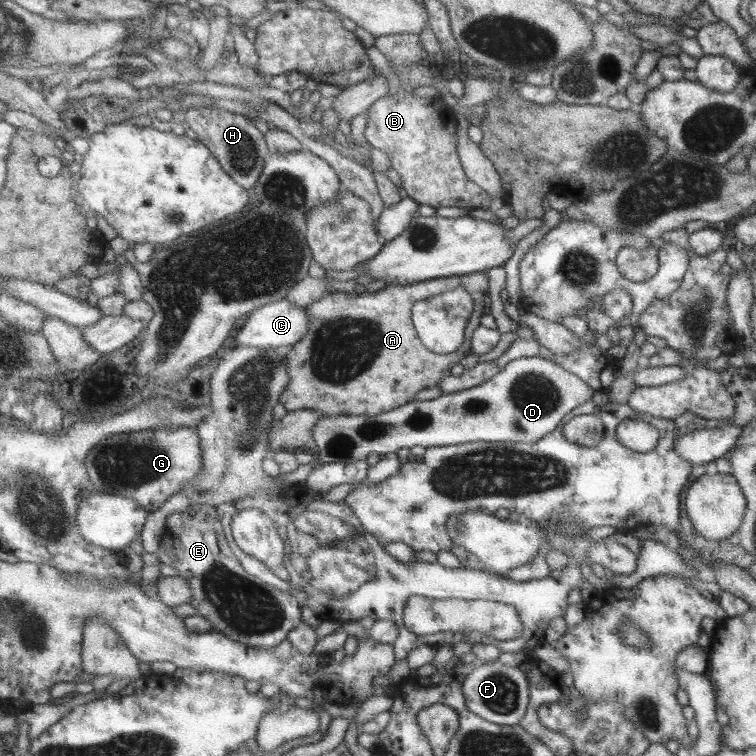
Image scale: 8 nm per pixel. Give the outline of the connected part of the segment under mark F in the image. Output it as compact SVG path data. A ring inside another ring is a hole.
M500 662L479 663L462 682L466 704L470 711L494 724L518 725L524 718L529 704L529 683L519 667Z

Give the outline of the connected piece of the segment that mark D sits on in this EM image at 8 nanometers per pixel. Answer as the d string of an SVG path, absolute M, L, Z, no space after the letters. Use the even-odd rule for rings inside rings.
M539 356L520 357L506 364L490 380L468 390L444 393L427 401L412 401L406 406L385 412L380 416L326 415L317 424L314 436L320 445L319 464L368 460L372 452L390 454L402 448L418 445L428 447L454 446L469 442L527 442L533 443L554 431L557 425L576 406L595 397L594 389L578 375L568 372L556 362Z

